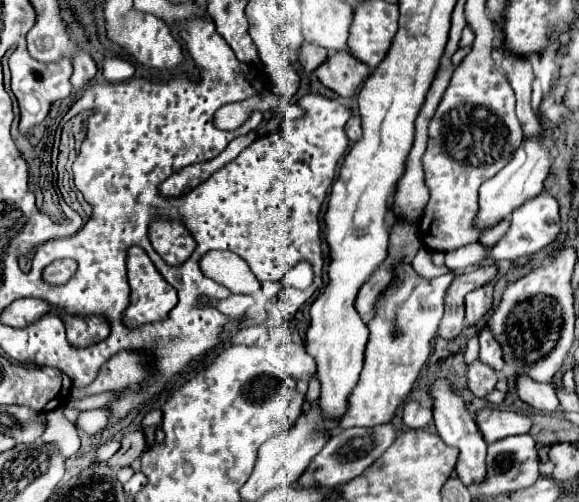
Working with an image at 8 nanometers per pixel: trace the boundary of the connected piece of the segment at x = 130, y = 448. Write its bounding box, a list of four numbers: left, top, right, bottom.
[105,431,147,467]

